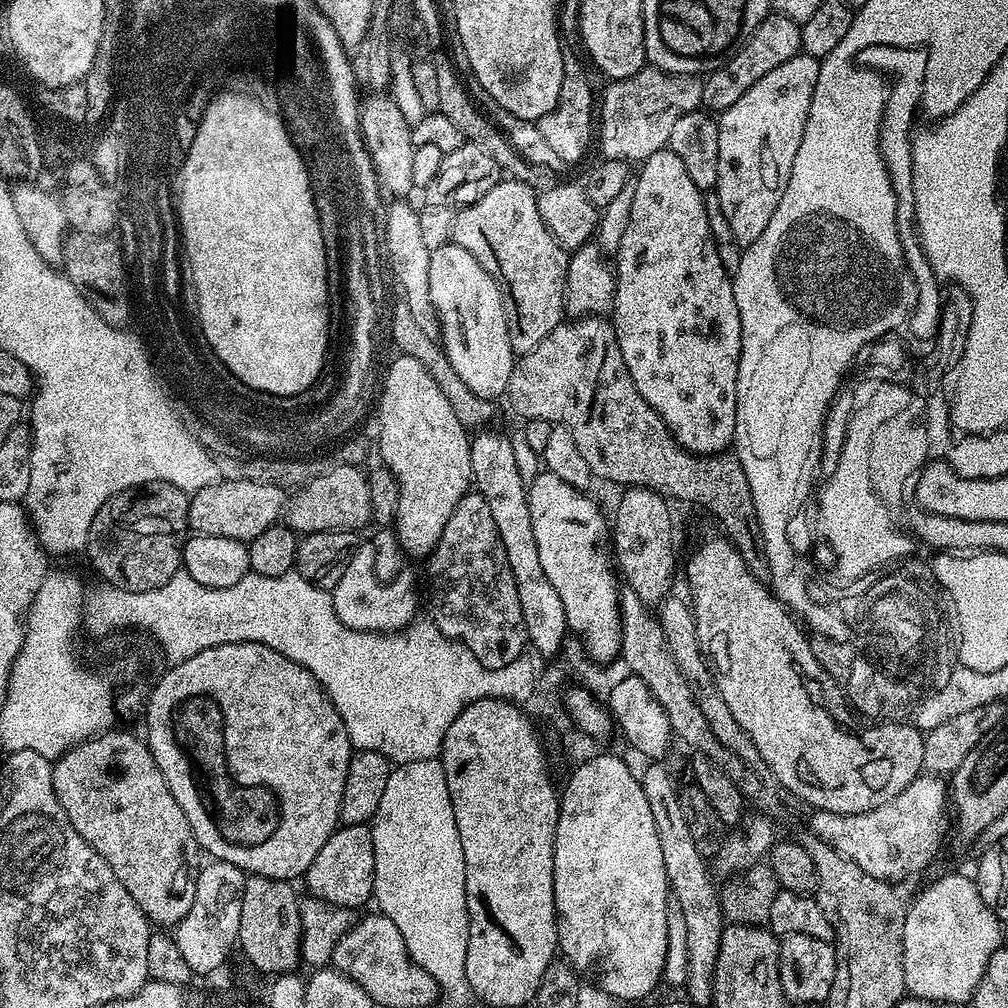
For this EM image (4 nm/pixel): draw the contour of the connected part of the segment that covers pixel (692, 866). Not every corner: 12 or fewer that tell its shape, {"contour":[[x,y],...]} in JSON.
{"contour":[[642,772],[668,887],[686,914],[686,996],[712,1003],[726,927],[678,784]]}

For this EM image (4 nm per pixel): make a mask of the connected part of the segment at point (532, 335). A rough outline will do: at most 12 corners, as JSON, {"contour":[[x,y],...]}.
{"contour":[[501,179],[451,243],[500,285],[510,346],[562,323],[570,257],[537,193]]}

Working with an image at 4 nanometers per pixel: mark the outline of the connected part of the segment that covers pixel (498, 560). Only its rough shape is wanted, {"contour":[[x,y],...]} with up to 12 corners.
{"contour":[[469,490],[426,557],[430,616],[487,668],[525,655],[518,586]]}

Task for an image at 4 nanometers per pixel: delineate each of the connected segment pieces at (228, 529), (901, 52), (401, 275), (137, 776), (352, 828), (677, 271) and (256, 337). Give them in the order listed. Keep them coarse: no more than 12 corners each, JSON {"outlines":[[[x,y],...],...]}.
{"outlines":[[[222,481],[191,493],[188,526],[249,542],[285,515],[285,489]],[[875,44],[857,63],[894,76],[880,127],[891,184],[913,167],[927,49]],[[398,198],[387,205],[390,268],[417,325],[440,337],[430,302],[431,249],[419,211]],[[143,739],[52,766],[70,826],[156,926],[190,910],[202,849]],[[368,824],[337,827],[307,891],[343,908],[373,899]],[[650,154],[610,323],[688,452],[736,439],[742,322],[704,193]],[[271,107],[200,114],[178,232],[212,353],[299,397],[329,355],[308,168]]]}

